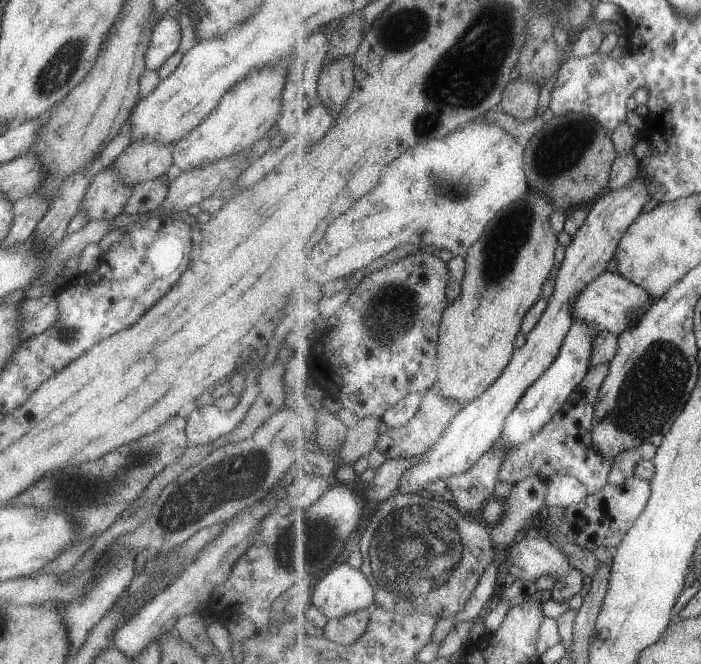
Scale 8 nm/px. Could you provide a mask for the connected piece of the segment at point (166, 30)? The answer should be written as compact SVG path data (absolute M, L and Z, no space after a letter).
M160 18L154 25L150 34L149 46L145 51L145 69L155 72L179 46L179 24L175 18Z

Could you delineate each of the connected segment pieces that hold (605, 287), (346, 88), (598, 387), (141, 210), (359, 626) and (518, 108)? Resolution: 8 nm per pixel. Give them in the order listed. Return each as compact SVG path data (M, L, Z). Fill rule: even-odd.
M605 271L584 289L574 303L574 318L586 321L598 331L609 331L621 336L629 327L635 325L654 301L655 299L642 286L627 280L627 277L619 272L613 274L613 272Z
M346 56L324 65L318 80L318 94L322 103L339 114L355 90L356 72L354 57Z
M610 363L592 366L583 382L569 396L551 417L551 420L535 432L535 436L527 442L527 446L511 452L511 458L502 462L498 480L503 484L519 484L535 476L538 480L550 483L559 476L573 476L583 482L591 494L601 493L609 486L611 470L615 468L617 456L608 456L608 450L601 450L595 444L596 406L599 404L603 383L610 375Z
M158 177L135 184L131 196L125 200L125 206L123 206L121 214L139 217L155 210L155 208L157 209L157 206L163 202L167 194L167 182L168 180L162 180Z
M359 610L337 619L329 619L323 630L323 636L333 642L343 645L352 645L357 642L368 629L373 610Z
M516 77L503 93L500 109L516 119L533 119L537 114L540 86L531 82L523 82Z

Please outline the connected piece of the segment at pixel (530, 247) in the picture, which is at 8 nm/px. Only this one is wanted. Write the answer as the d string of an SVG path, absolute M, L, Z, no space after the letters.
M530 192L525 194L519 200L516 200L513 204L502 208L499 214L491 220L487 230L483 233L483 236L470 248L469 254L465 260L465 273L462 279L462 295L450 303L450 307L444 312L442 323L440 324L441 340L439 343L439 354L437 363L437 378L435 378L435 385L439 388L437 394L449 398L449 404L461 404L466 406L475 399L479 398L487 388L491 386L503 374L503 370L507 368L507 365L513 358L515 348L515 340L519 336L519 332L522 332L522 324L526 319L526 314L538 303L541 298L541 290L543 290L543 284L547 282L547 278L551 276L553 272L553 266L555 266L555 250L559 246L557 242L557 233L551 228L549 224L549 216L553 214L554 205L549 201L546 196L542 196L540 193Z

